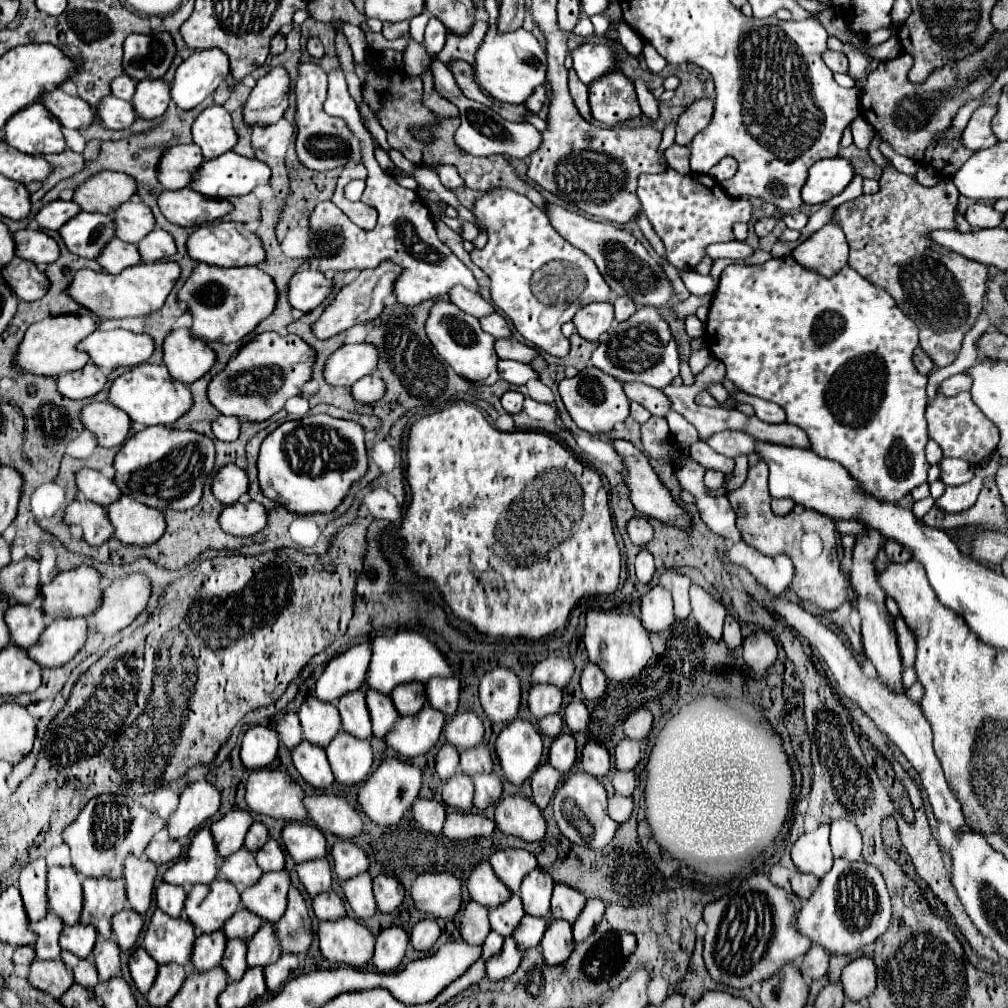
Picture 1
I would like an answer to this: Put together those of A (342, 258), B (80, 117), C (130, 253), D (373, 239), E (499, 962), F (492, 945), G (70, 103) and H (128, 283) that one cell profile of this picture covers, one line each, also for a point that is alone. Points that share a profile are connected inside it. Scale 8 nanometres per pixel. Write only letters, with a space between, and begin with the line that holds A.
A D
B G
C
E
F
H

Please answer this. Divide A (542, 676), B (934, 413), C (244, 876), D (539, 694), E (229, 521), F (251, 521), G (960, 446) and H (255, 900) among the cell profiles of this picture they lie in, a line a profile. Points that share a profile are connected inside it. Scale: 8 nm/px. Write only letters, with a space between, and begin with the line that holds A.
A
B G
C
D
E F
H

